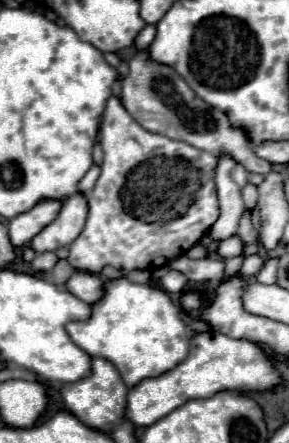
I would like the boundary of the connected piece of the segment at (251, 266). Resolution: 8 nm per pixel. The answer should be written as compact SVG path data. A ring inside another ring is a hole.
M253 254L245 258L241 267L241 272L245 276L257 274L264 265L264 260L259 254Z

